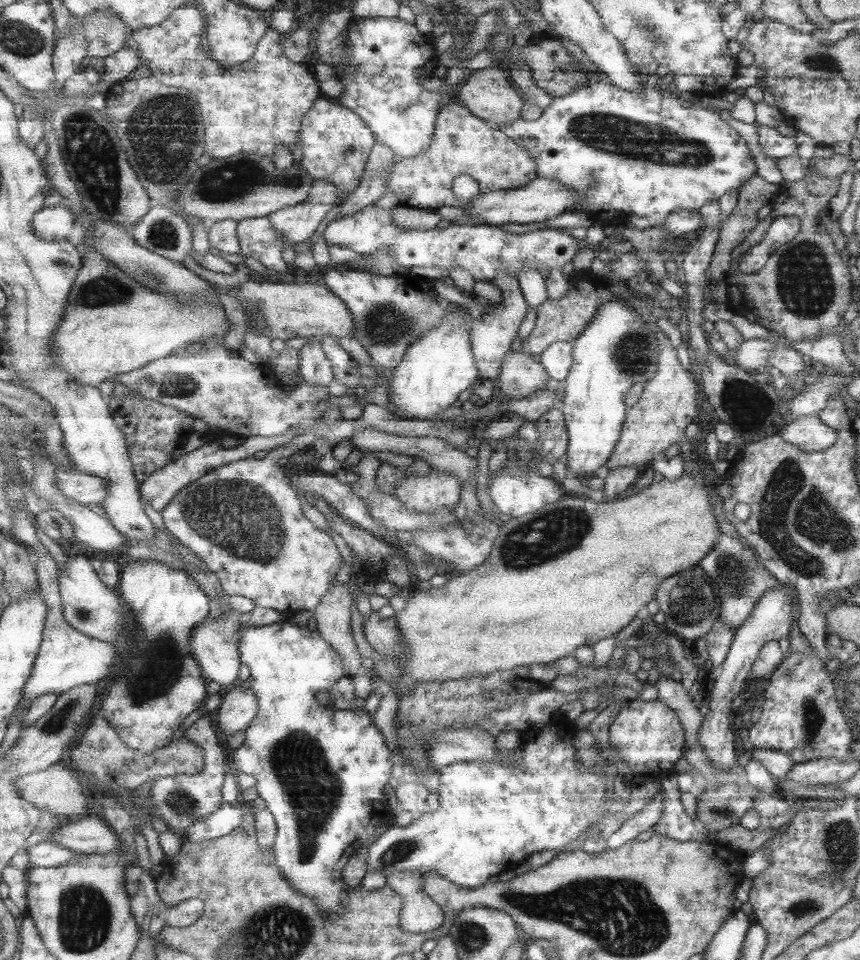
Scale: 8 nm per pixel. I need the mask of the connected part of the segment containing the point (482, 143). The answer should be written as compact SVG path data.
M453 102L440 110L430 147L427 147L426 151L420 155L397 158L393 163L388 172L387 193L395 193L400 204L421 210L437 211L441 206L454 206L464 210L470 208L470 201L459 200L455 195L454 186L455 179L462 174L473 176L479 182L480 193L483 195L525 187L538 177L536 160L528 149L517 144L497 126L471 112L470 108L459 102Z

